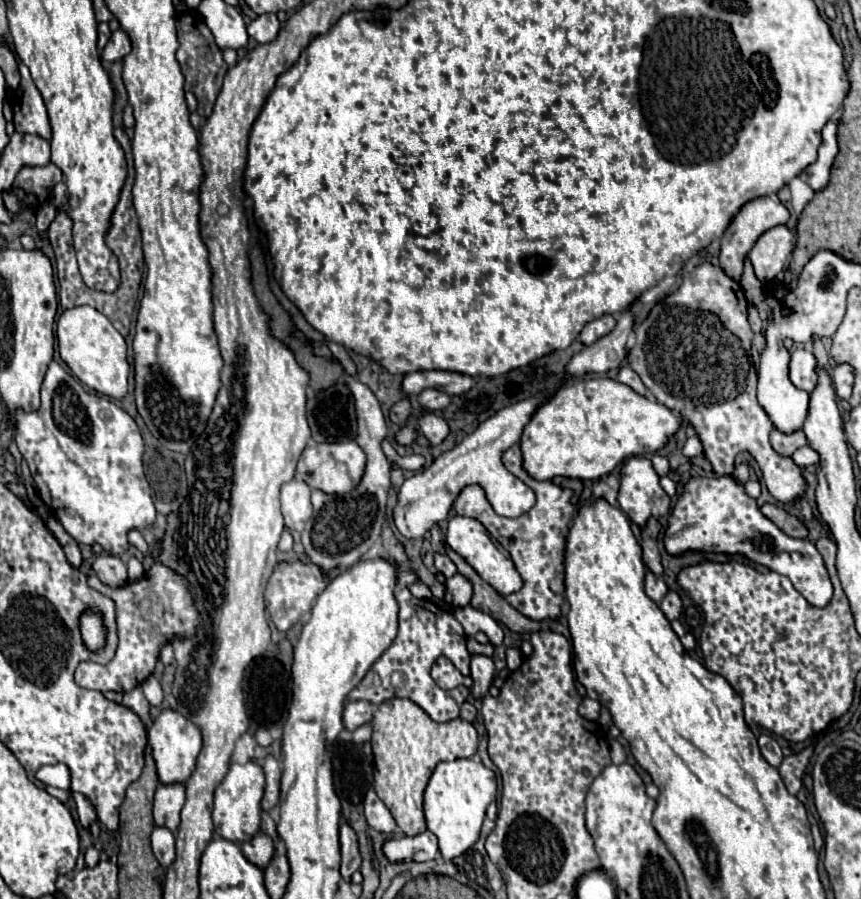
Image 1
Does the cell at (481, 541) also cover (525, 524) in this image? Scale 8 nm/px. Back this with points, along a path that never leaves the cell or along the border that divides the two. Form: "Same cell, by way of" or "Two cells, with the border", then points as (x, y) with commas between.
Two cells, with the border (458, 515), (468, 516), (481, 522), (485, 530), (492, 536), (492, 539), (507, 550), (517, 570)

